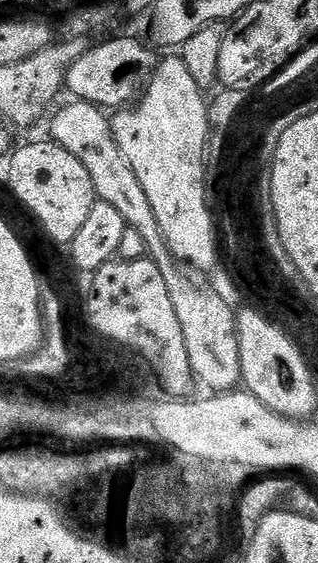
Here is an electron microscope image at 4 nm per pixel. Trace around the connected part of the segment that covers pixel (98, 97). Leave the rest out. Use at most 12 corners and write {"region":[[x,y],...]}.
{"region":[[139,39],[88,46],[66,90],[96,107],[146,95],[156,52]]}

